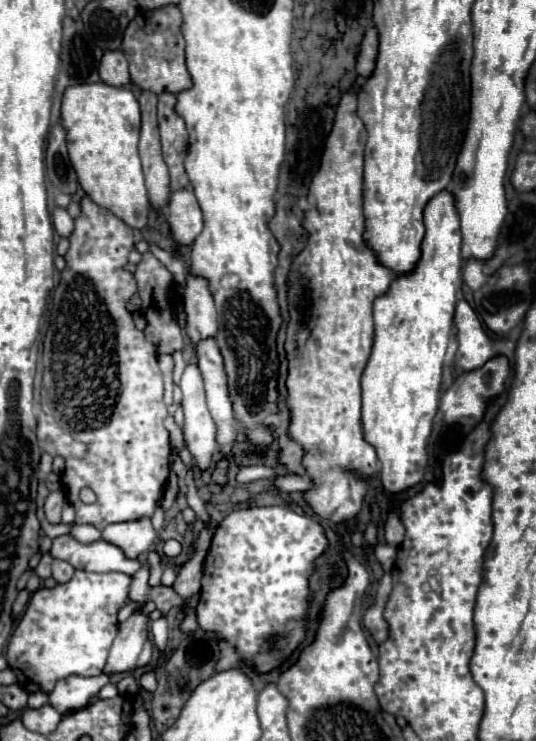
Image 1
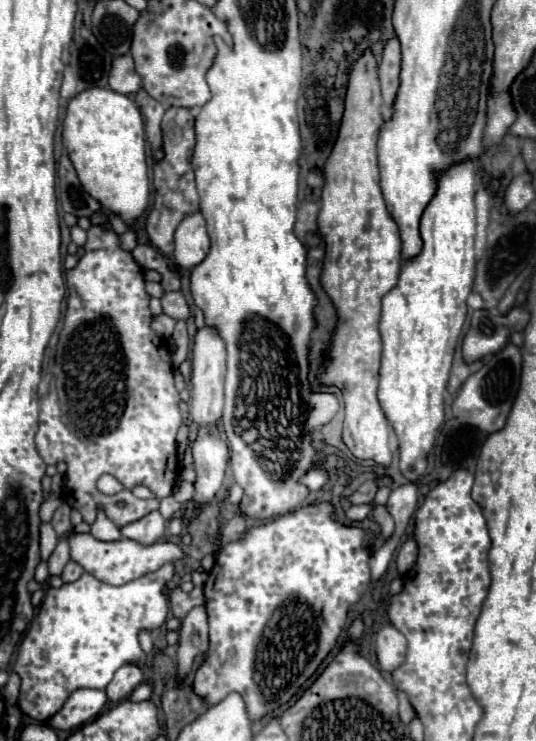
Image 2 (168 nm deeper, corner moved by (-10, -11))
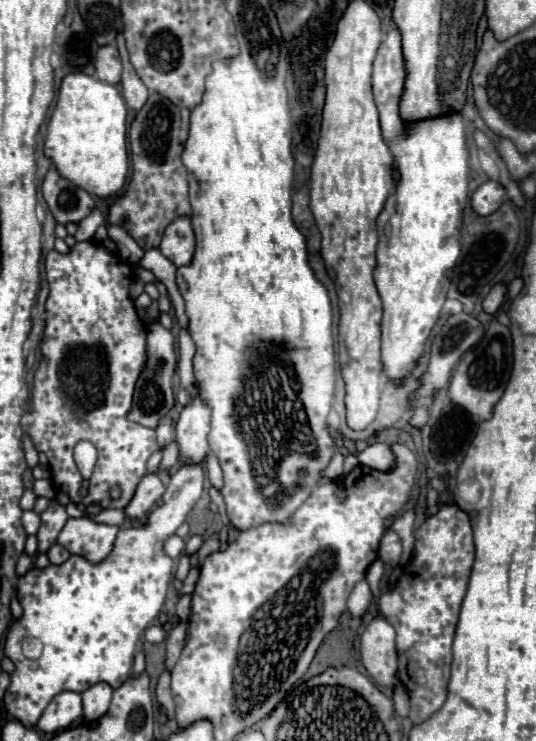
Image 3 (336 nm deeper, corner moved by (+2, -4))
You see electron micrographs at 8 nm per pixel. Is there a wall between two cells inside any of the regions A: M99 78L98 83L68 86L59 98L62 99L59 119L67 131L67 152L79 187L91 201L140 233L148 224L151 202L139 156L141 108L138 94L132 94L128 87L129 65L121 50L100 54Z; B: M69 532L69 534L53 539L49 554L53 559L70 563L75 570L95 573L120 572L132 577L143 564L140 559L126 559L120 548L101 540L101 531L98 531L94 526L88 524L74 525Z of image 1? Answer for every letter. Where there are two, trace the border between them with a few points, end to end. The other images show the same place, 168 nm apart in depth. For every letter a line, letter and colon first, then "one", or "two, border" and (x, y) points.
A: two, border (101, 81), (110, 85), (127, 87)
B: two, border (68, 534), (80, 543), (92, 543), (98, 538), (100, 539)

